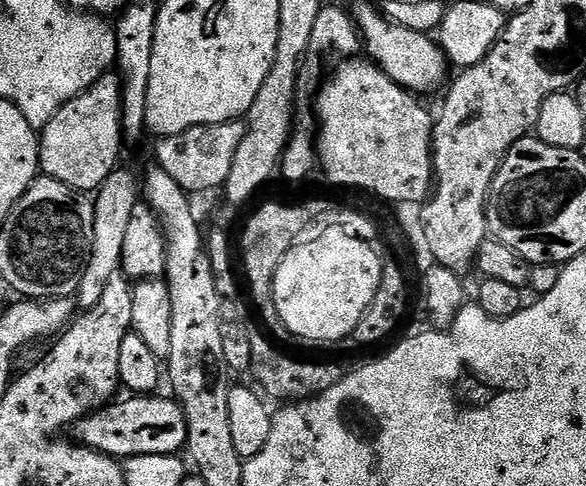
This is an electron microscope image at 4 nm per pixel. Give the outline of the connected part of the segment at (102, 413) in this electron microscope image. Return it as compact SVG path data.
M133 394L125 398L129 400L110 402L72 425L72 439L91 450L114 458L151 454L172 456L180 453L180 448L182 451L187 445L185 412L176 399L161 395Z

